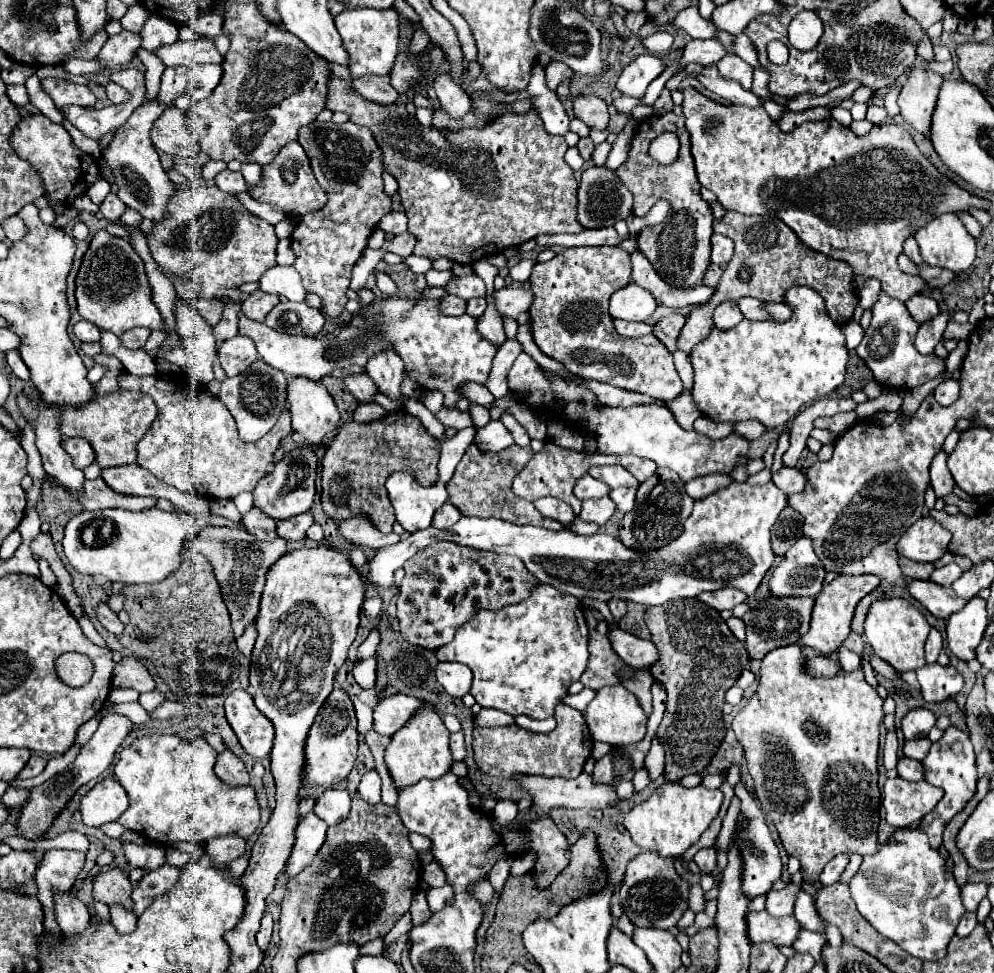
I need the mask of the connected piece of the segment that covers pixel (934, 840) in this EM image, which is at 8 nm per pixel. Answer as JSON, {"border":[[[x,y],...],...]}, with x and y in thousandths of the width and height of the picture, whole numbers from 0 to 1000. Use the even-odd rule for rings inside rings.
{"border":[[[956,746],[950,752],[950,756],[936,767],[936,773],[928,781],[928,787],[930,787],[930,802],[936,804],[938,808],[950,810],[950,820],[942,826],[942,830],[938,835],[934,835],[930,839],[930,843],[926,847],[926,853],[930,853],[934,857],[938,872],[946,872],[946,867],[948,867],[948,855],[950,855],[952,847],[972,828],[972,824],[982,814],[982,804],[984,804],[982,777],[980,777],[980,771],[978,771],[974,754],[970,754],[964,748]]]}

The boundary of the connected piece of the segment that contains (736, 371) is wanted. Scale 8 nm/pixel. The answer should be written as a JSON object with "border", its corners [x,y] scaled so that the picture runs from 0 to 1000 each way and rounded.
{"border":[[[795,296],[791,302],[791,312],[799,319],[793,331],[757,331],[746,329],[734,339],[716,337],[714,345],[698,356],[694,362],[694,372],[698,378],[698,399],[696,407],[702,421],[718,434],[744,434],[763,432],[771,440],[781,440],[797,432],[811,415],[835,405],[849,393],[853,358],[849,354],[849,343],[845,335],[833,325],[829,308],[817,296]]]}

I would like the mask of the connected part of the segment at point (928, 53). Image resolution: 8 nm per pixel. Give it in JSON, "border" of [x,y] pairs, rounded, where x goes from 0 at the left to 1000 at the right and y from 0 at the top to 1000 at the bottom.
{"border":[[[931,36],[929,40],[924,42],[923,55],[924,58],[926,58],[927,60],[929,60],[934,64],[937,64],[940,62],[939,47],[934,36]]]}

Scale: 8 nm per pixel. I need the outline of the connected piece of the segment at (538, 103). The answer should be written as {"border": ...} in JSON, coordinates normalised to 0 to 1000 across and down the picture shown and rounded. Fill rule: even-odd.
{"border":[[[543,66],[537,68],[537,74],[535,74],[535,82],[533,82],[533,103],[537,107],[537,111],[541,113],[549,134],[553,138],[561,138],[561,140],[567,140],[571,136],[571,127],[573,127],[573,121],[571,117],[567,115],[559,95],[555,95],[549,84],[547,84],[547,70]]]}

